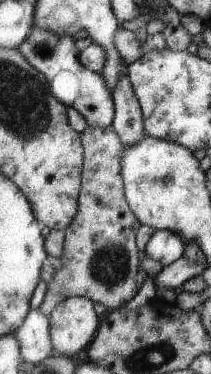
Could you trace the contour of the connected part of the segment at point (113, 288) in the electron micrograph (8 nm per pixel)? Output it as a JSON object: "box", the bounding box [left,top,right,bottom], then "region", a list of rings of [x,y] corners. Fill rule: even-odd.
{"box":[38,126,141,317],"region":[[[112,126],[91,128],[79,133],[83,162],[79,179],[76,215],[63,229],[64,245],[60,269],[54,271],[38,311],[46,317],[66,297],[80,296],[94,304],[101,303],[106,312],[123,306],[136,291],[136,265],[140,261],[134,237],[141,223],[134,217],[124,199],[120,177],[120,157],[123,145]]]}

